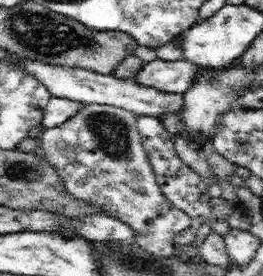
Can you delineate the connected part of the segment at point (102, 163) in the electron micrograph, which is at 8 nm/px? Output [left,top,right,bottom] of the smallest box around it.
[41,103,191,258]

